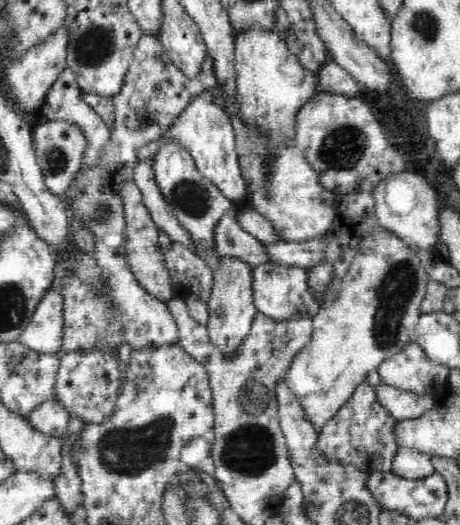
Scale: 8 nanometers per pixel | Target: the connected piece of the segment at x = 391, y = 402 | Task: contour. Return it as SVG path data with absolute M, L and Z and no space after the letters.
M381 381L374 390L378 402L397 420L411 420L421 417L434 406L434 396L418 394L393 387Z

